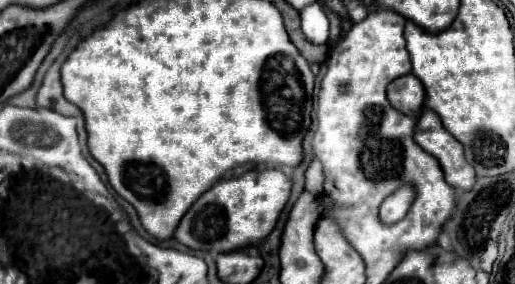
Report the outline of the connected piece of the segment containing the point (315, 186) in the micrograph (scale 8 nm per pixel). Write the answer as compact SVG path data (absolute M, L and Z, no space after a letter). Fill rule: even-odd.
M317 158L311 160L311 164L305 170L305 190L317 196L317 190L321 190L321 162ZM309 184L309 190L307 190Z

